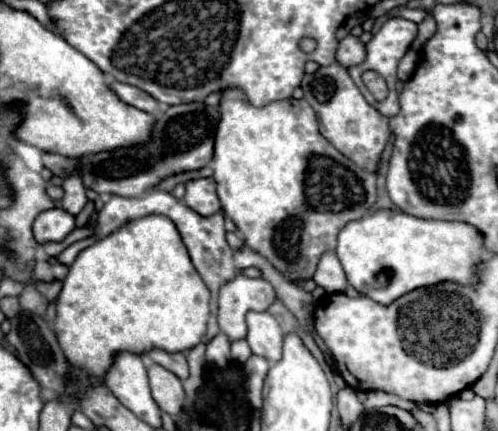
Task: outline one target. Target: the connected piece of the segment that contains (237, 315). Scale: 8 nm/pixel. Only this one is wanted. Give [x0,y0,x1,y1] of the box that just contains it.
[217,275,275,343]

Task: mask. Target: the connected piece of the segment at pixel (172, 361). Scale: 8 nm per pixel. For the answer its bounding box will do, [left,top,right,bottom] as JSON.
[147,349,189,381]

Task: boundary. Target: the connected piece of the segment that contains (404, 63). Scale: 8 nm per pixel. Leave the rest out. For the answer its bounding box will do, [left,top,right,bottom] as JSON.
[397,49,419,81]

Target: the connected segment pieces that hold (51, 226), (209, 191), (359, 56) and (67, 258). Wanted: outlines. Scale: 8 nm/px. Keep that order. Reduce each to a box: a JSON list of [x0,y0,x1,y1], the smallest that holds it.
[[33,207,75,233],[183,177,221,213],[337,35,365,67],[58,234,100,266]]

